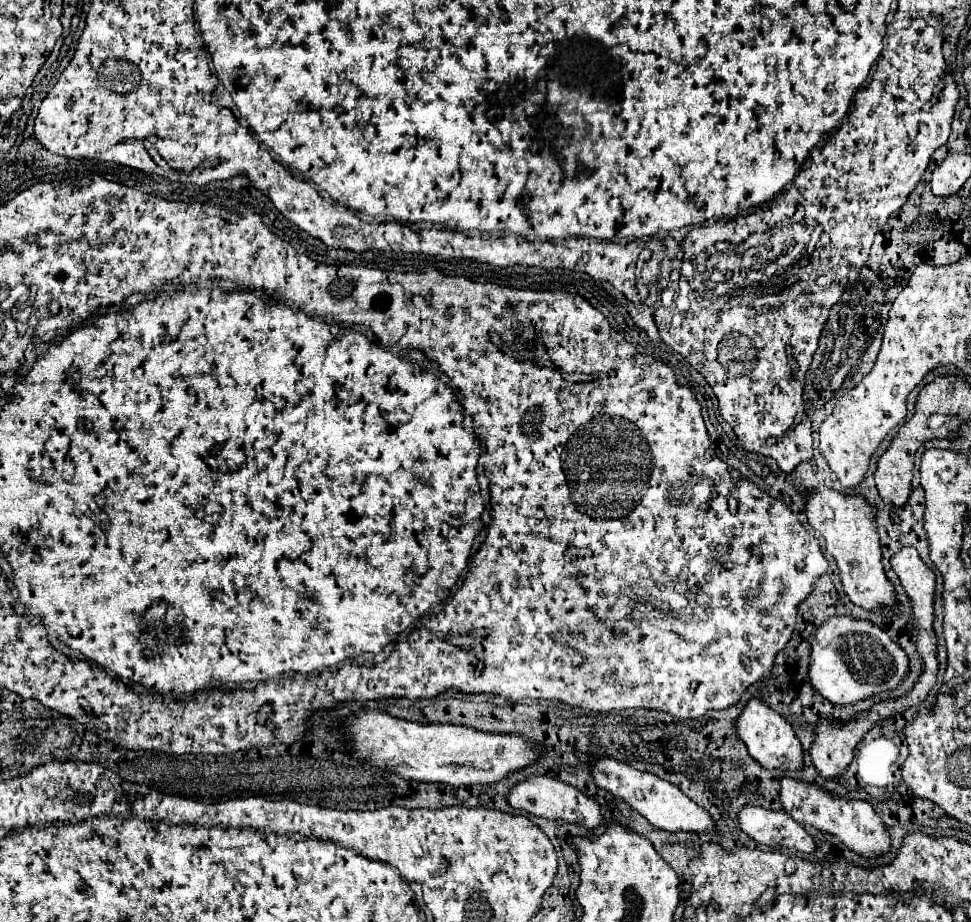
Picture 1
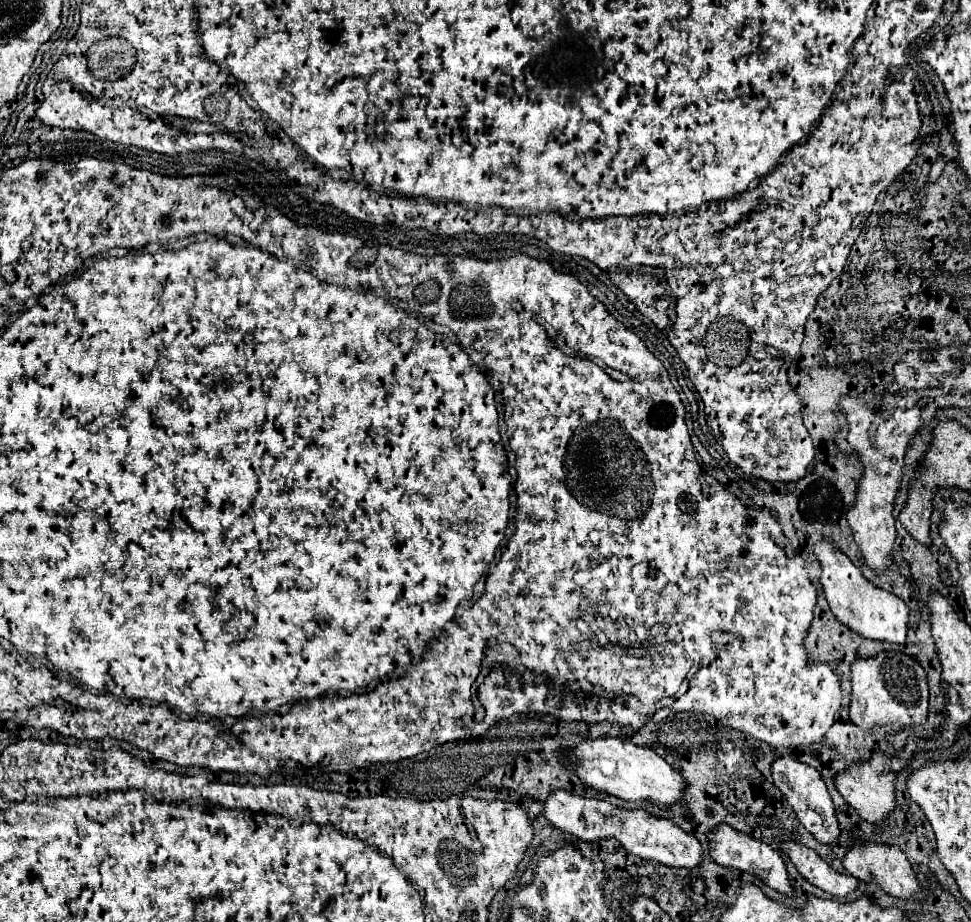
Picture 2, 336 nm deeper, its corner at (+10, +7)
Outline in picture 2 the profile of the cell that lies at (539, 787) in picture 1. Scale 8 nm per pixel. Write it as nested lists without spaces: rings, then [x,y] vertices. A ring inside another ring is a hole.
[[[552,791],[544,801],[544,817],[550,825],[558,827],[564,833],[574,835],[582,841],[598,841],[604,837],[612,837],[620,841],[628,853],[638,855],[642,859],[658,861],[670,867],[686,867],[692,869],[702,859],[702,849],[696,837],[684,833],[674,821],[654,817],[646,809],[622,809],[608,801],[586,799],[572,795],[568,791]]]

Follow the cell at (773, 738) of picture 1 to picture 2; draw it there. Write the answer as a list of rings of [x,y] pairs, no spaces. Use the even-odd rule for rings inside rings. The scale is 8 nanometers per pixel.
[[[782,755],[782,757],[778,757],[772,763],[772,777],[774,777],[774,785],[784,793],[784,797],[792,805],[792,809],[794,809],[796,817],[800,819],[800,823],[818,841],[822,841],[822,843],[834,843],[836,837],[840,835],[840,829],[838,829],[838,821],[836,821],[832,799],[830,799],[830,795],[826,791],[824,781],[820,779],[820,773],[816,771],[816,767],[800,763],[792,755]]]

